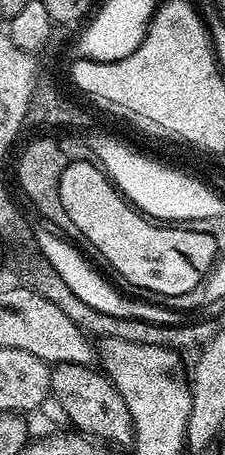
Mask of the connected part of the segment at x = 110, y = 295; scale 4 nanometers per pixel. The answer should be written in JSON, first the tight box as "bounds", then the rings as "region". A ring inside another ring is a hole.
{"bounds":[34,227,188,325],"region":[[[46,227],[43,228],[40,230],[37,228],[34,233],[40,251],[46,255],[46,259],[54,266],[54,270],[66,282],[66,287],[69,287],[78,299],[81,299],[90,307],[98,309],[100,313],[113,315],[114,317],[132,318],[134,320],[168,325],[184,325],[187,323],[188,317],[185,312],[158,307],[154,303],[143,301],[143,299],[121,296],[114,289],[111,280],[106,275],[98,274],[92,269],[87,259],[80,255],[75,244],[60,236],[57,232]]]}

